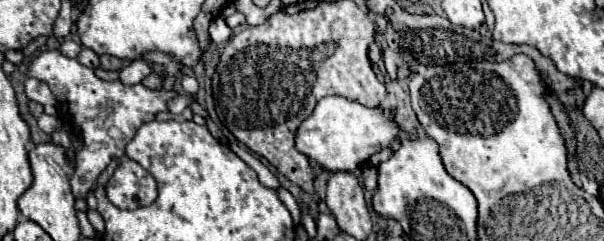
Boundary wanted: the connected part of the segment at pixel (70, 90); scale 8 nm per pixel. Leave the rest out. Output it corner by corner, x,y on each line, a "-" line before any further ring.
46,50
34,56
26,70
28,78
46,82
60,104
60,112
66,120
74,122
80,130
84,146
76,154
76,170
70,178
72,194
86,198
96,186
96,178
108,166
112,158
122,158
126,144
132,140
136,130
154,120
158,112
168,112
168,102
178,96
176,90
150,90
144,84
122,84
120,80
100,80
92,68
82,66
74,58
66,58
60,50

